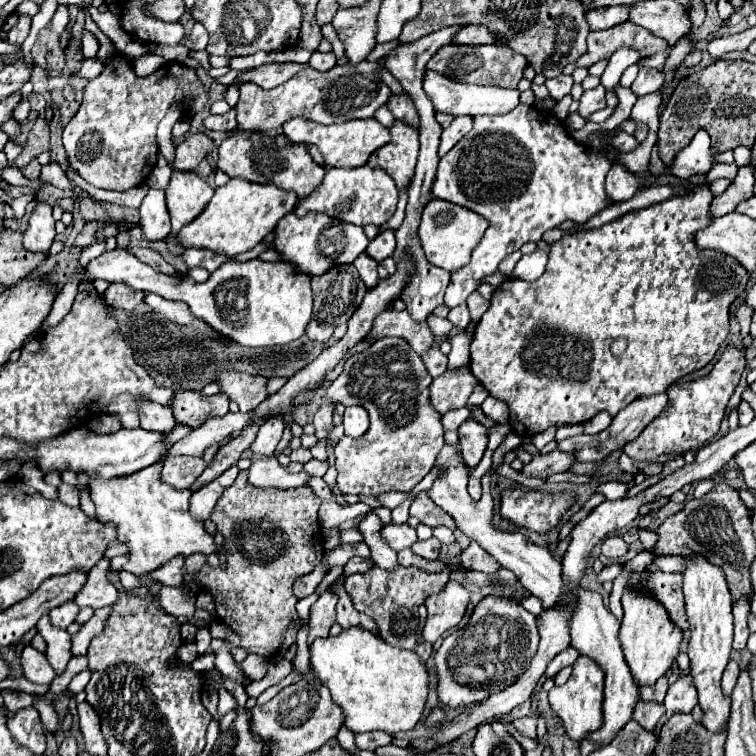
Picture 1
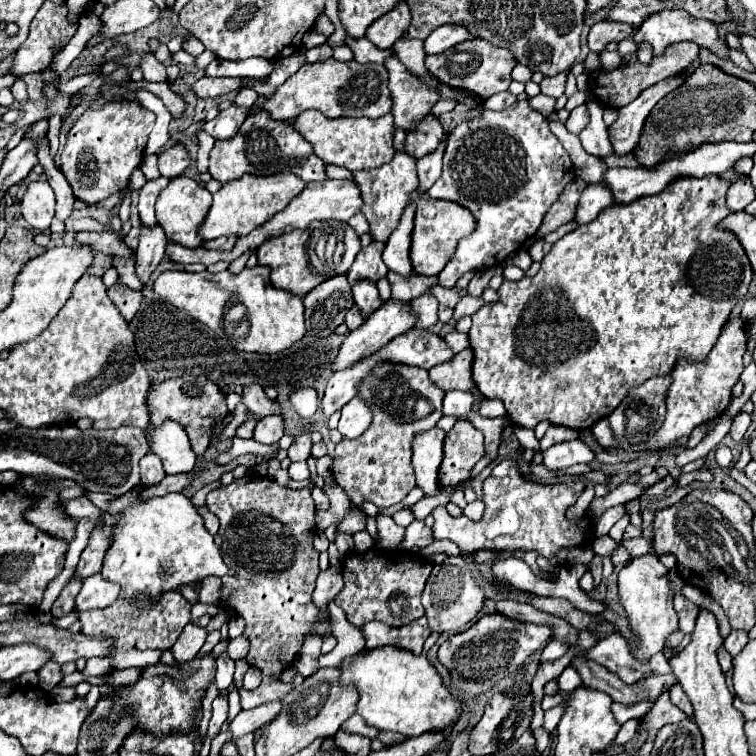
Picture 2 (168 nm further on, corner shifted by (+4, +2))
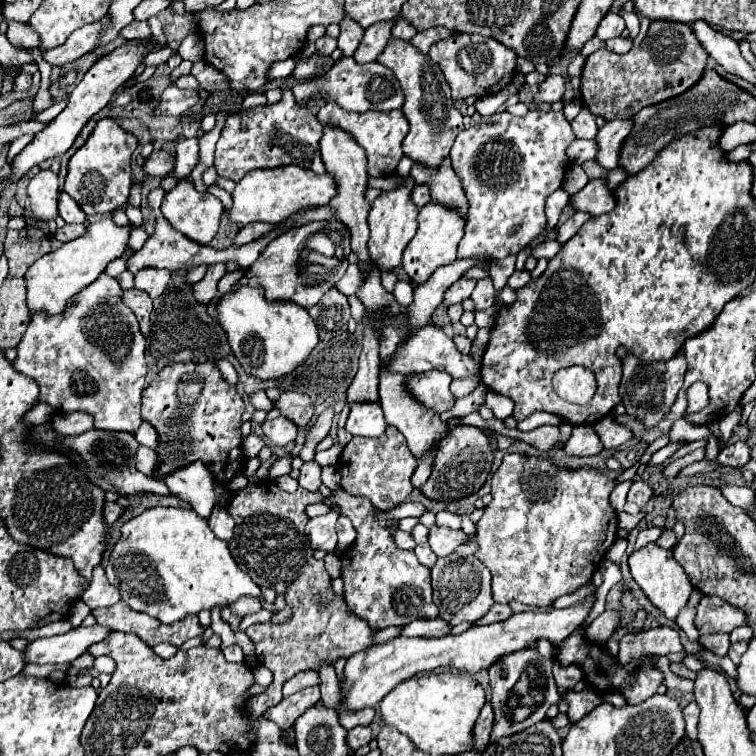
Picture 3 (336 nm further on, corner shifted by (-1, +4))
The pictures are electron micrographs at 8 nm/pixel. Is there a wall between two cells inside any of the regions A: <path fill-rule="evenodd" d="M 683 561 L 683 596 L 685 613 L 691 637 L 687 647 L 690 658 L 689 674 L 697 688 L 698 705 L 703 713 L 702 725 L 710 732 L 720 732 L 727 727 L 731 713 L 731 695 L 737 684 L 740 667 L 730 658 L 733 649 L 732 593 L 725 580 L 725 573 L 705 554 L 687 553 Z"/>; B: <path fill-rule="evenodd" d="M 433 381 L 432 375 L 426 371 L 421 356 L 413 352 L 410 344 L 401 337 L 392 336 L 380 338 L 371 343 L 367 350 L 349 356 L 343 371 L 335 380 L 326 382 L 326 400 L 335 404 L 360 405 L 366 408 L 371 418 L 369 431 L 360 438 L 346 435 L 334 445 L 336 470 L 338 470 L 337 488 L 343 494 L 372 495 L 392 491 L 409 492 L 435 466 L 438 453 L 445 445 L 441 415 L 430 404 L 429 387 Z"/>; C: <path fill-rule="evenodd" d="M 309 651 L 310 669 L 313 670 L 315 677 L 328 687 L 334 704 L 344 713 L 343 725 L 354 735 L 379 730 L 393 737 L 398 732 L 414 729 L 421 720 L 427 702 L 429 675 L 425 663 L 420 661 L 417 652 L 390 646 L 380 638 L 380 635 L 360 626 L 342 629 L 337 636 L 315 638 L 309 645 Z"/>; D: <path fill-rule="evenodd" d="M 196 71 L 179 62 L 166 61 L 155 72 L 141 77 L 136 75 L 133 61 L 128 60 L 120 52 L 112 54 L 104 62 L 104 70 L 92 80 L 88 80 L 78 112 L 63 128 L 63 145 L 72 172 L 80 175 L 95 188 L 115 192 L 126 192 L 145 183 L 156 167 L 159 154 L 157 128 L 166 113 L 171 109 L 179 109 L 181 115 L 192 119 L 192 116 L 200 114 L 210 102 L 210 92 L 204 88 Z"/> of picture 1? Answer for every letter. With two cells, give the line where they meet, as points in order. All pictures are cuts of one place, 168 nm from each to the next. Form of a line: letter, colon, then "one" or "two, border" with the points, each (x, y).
A: two, border (730, 658), (720, 678), (721, 690), (730, 697)
B: one
C: one
D: one

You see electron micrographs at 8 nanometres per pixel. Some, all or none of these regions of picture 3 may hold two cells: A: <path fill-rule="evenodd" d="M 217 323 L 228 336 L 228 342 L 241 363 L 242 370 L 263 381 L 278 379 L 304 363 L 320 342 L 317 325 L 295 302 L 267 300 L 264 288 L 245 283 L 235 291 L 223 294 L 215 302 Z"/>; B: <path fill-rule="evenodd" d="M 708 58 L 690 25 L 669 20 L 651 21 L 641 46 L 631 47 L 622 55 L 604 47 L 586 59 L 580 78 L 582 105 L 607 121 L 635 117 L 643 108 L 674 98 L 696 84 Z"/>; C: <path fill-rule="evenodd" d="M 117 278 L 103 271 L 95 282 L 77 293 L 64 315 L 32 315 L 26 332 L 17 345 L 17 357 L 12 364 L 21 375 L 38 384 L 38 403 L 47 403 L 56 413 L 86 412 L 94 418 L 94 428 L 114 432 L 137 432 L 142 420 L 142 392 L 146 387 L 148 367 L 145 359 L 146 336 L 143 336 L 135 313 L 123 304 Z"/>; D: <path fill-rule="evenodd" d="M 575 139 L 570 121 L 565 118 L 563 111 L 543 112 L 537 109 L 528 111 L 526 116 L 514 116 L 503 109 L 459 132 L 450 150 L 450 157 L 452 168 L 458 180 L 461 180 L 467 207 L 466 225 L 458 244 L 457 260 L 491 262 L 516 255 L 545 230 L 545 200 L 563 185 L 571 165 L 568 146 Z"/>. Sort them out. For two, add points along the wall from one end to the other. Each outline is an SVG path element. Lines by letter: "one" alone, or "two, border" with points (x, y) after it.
A: one
B: one
C: one
D: one

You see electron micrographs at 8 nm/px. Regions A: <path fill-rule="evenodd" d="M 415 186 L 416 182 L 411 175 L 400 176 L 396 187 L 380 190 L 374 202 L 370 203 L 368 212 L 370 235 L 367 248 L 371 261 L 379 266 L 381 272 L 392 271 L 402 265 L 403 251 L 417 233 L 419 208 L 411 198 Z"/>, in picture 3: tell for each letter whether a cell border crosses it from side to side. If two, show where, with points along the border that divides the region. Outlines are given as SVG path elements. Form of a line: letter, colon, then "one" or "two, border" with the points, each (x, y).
A: one

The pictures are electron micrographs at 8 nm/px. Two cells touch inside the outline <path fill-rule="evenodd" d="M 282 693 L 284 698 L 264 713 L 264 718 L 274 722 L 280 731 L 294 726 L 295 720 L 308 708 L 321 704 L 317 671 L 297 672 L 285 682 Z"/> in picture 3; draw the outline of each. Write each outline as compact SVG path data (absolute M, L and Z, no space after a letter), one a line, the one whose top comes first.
M304 670L302 672L297 672L295 676L292 676L291 679L285 682L282 693L284 697L287 697L312 685L318 685L317 671Z
M318 685L308 686L296 694L282 698L277 705L265 709L264 718L274 722L280 731L294 726L295 720L308 708L321 704Z

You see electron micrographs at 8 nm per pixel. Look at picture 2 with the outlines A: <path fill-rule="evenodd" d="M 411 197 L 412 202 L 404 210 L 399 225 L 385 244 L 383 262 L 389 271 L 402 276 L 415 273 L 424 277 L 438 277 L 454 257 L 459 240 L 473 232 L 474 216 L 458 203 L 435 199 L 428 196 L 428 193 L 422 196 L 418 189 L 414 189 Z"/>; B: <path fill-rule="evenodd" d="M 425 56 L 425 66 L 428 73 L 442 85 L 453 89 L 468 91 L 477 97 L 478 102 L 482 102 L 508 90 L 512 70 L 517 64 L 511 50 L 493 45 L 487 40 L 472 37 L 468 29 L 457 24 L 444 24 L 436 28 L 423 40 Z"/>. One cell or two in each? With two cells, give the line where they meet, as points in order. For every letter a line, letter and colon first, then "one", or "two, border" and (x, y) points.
A: two, border (421, 195), (415, 202), (413, 227), (410, 234), (409, 260), (413, 272)
B: two, border (472, 37), (459, 41), (450, 48), (427, 55)

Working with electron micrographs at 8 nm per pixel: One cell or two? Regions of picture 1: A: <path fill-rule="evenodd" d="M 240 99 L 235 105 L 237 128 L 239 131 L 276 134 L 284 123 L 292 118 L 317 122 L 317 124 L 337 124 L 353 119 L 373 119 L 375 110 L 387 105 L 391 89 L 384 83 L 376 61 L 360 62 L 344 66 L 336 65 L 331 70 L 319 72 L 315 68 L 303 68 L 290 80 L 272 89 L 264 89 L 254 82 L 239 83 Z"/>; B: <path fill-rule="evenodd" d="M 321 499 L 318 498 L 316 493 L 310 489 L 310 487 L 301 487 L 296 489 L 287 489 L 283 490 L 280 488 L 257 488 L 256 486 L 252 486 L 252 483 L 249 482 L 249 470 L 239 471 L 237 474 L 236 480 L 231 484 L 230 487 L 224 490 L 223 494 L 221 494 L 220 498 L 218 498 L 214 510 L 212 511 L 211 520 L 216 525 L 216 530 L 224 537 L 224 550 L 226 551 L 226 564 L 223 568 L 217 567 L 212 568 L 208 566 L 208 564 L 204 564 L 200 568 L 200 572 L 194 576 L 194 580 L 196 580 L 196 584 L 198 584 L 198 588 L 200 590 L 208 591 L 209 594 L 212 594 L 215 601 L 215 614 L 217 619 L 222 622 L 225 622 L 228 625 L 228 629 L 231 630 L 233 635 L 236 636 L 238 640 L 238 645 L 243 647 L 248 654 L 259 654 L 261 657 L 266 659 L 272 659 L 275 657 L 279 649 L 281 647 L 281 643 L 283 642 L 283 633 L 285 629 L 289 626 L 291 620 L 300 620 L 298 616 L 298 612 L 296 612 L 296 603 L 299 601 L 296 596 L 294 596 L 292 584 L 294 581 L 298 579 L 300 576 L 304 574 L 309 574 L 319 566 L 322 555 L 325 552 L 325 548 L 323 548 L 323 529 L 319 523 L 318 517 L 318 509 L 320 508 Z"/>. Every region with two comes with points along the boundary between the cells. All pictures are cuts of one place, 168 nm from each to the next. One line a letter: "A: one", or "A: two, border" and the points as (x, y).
A: one
B: one

